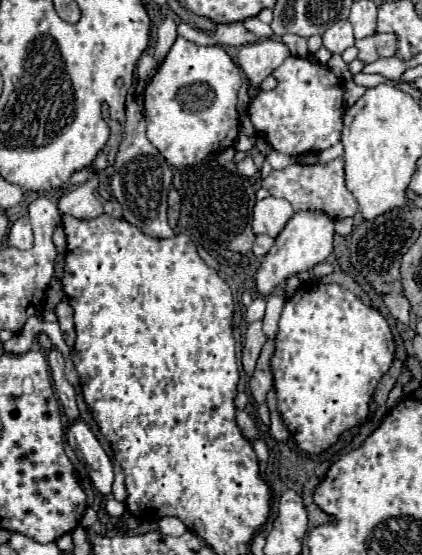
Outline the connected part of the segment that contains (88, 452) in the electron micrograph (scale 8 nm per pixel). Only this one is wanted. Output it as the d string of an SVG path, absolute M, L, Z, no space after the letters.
M78 420L76 424L68 426L68 444L74 448L76 458L90 468L92 484L104 496L106 512L114 518L122 516L126 506L120 504L112 494L112 484L114 484L112 462L84 420Z

